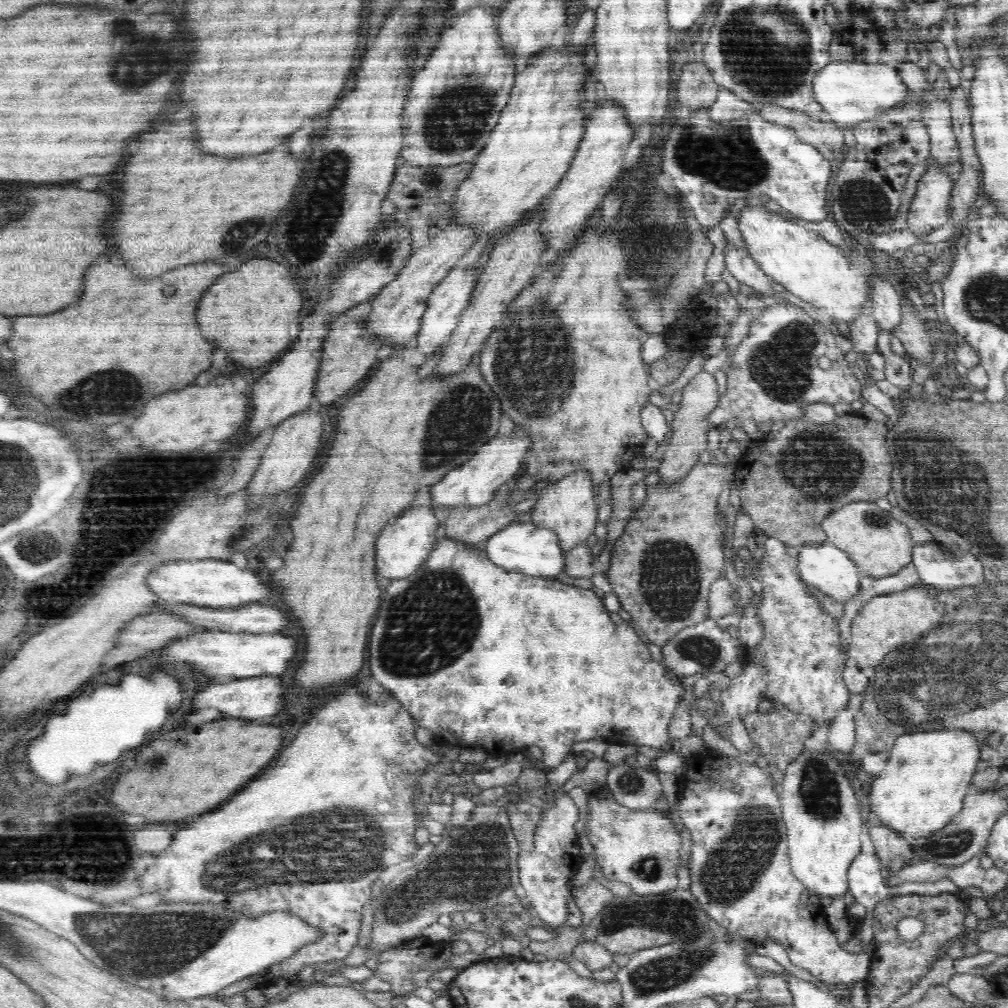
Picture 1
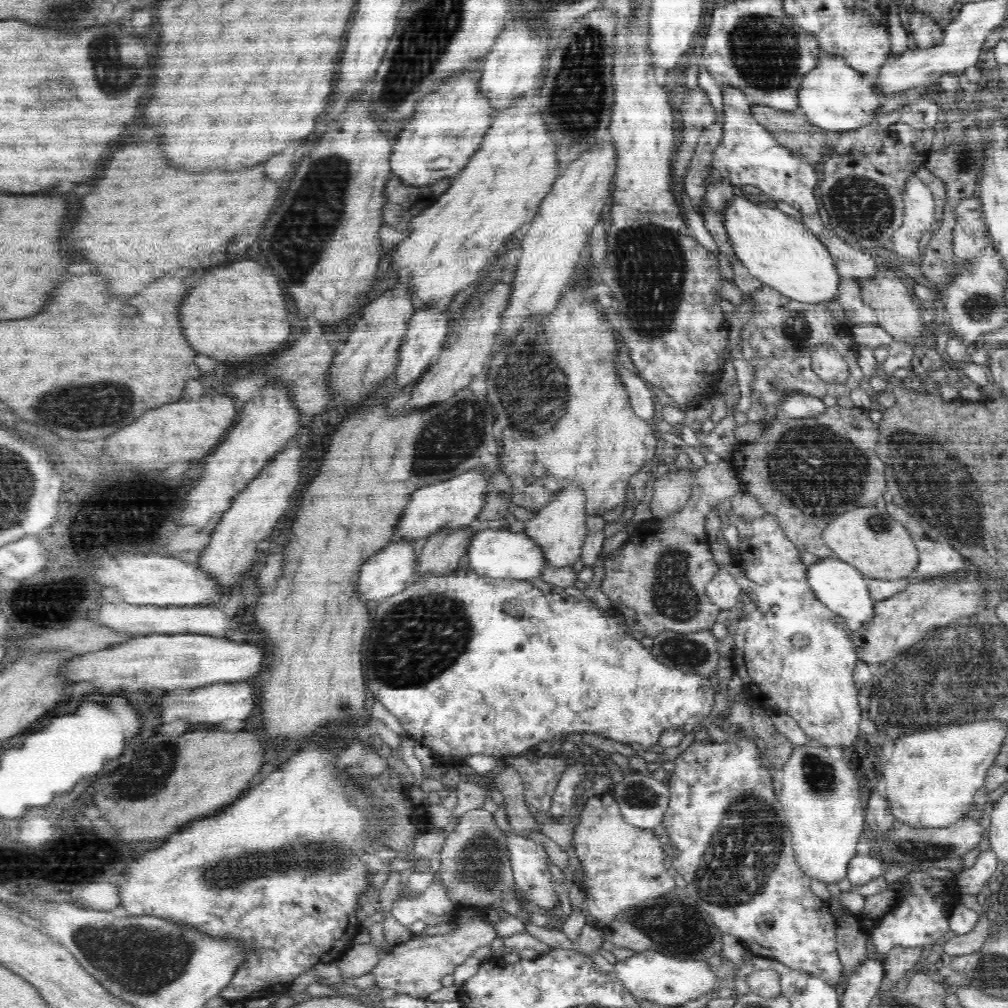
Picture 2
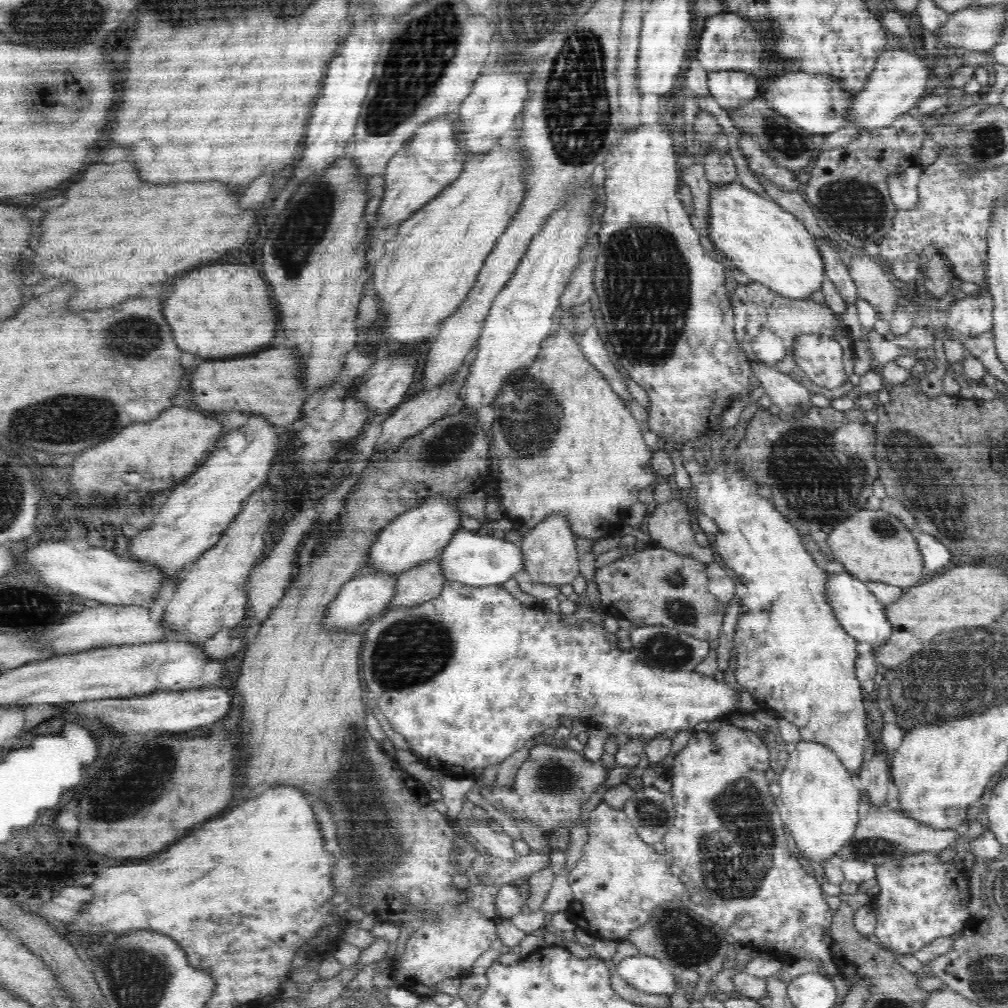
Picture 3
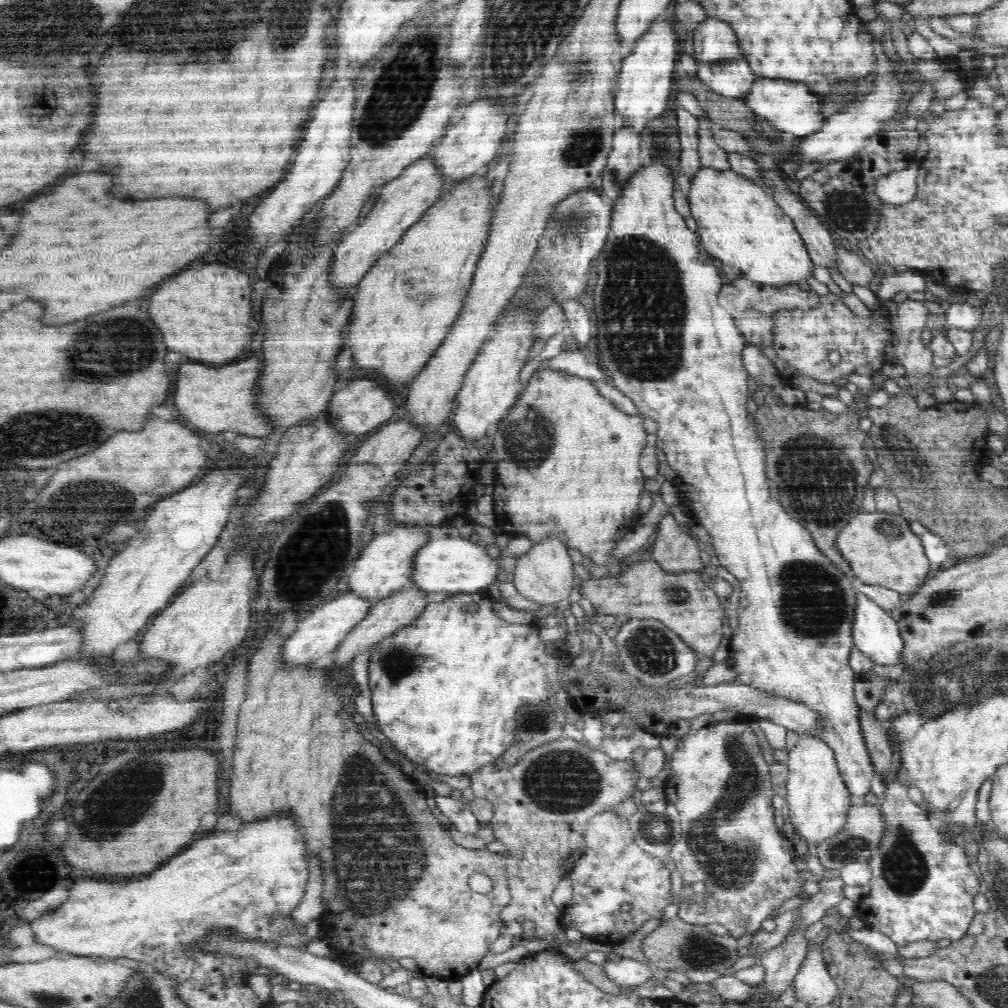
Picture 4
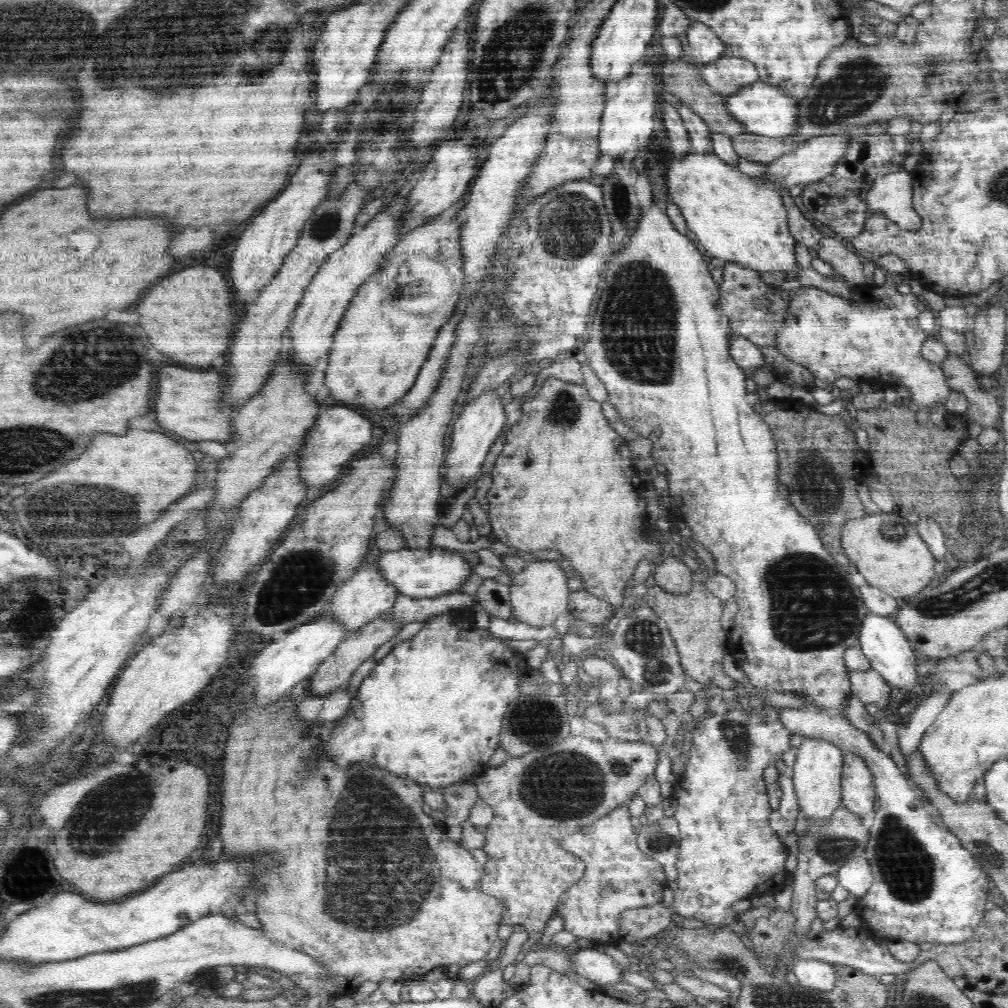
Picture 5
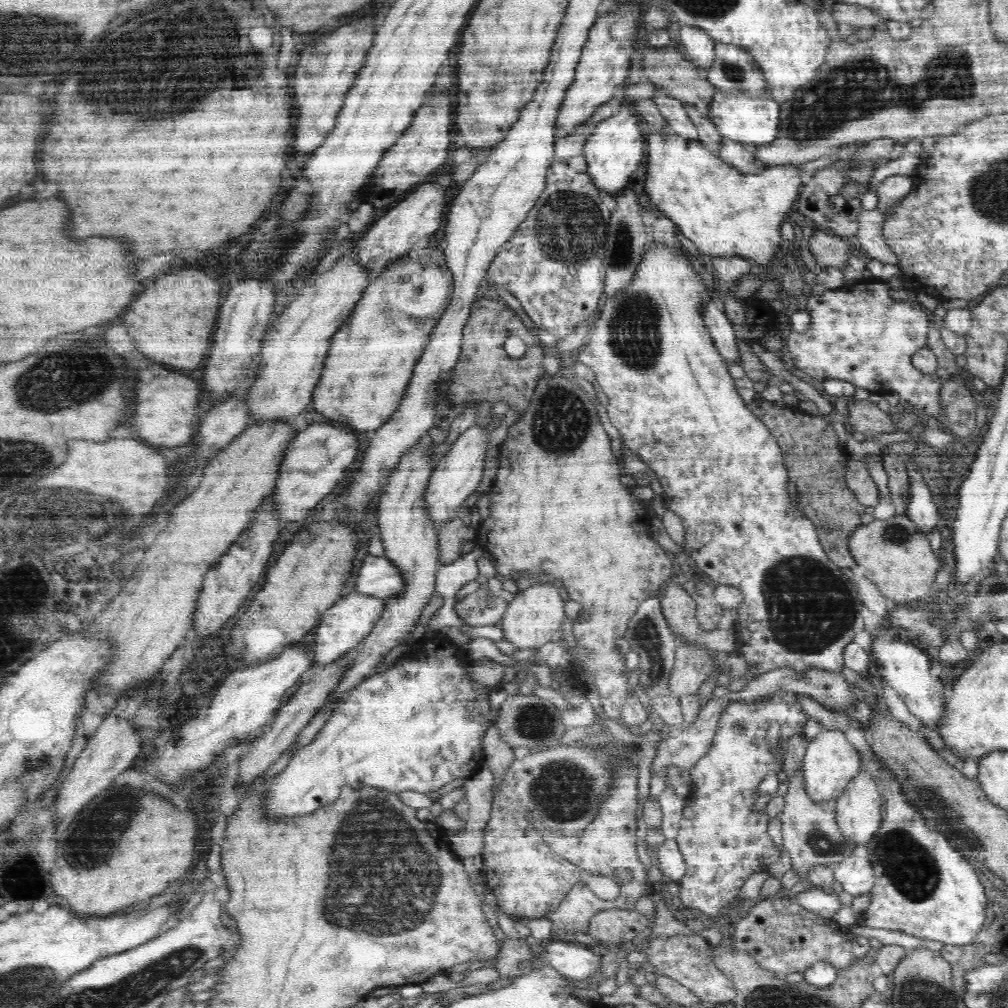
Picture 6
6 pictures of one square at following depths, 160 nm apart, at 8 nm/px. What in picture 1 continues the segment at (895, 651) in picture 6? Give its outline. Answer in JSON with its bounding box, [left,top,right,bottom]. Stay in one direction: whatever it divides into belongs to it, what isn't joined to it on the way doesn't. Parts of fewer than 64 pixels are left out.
[799,544,862,606]

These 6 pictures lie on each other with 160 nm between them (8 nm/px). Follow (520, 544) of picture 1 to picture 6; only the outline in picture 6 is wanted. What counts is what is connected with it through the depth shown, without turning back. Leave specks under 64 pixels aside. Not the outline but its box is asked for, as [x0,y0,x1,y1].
[355,555,406,600]

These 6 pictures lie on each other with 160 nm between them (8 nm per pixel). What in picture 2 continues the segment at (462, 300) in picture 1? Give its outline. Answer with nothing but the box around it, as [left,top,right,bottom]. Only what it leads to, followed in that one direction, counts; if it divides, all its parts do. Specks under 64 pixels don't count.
[394,306,448,390]

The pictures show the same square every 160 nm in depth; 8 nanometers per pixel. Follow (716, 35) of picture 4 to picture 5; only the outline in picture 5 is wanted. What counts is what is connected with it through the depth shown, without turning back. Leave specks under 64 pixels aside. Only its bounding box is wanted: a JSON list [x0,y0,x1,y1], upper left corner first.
[685,21,729,66]

